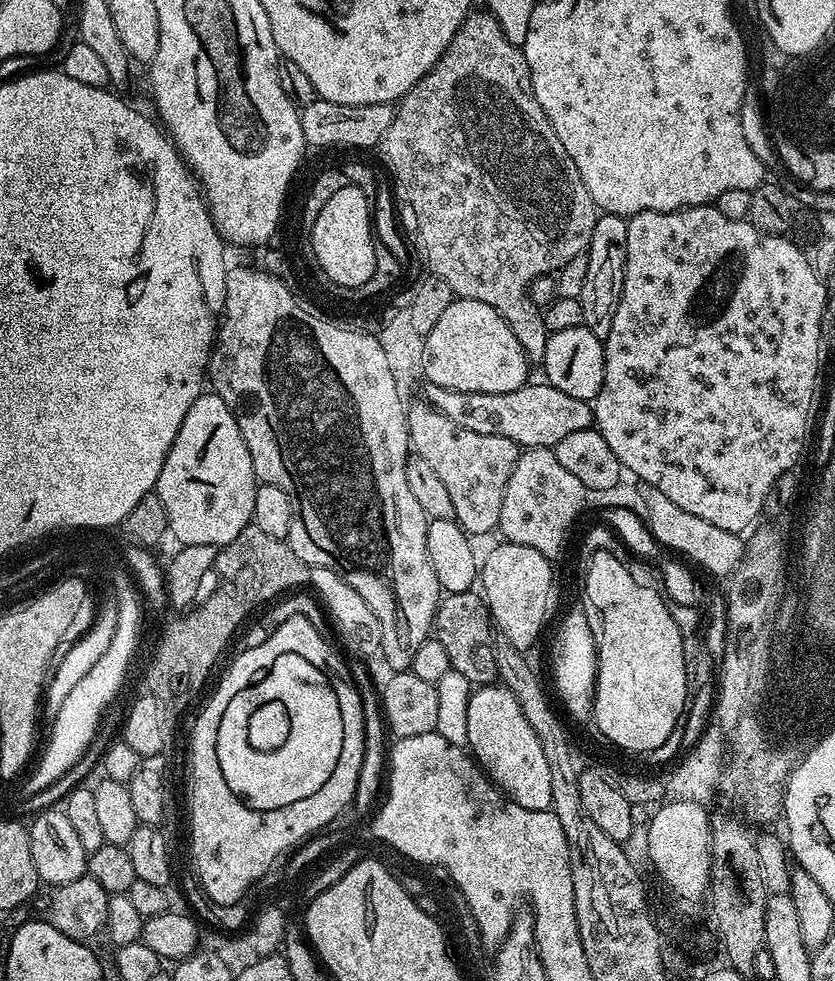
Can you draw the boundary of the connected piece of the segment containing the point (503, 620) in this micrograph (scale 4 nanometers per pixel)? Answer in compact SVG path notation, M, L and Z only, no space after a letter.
M500 542L497 548L488 552L488 557L483 557L482 567L478 572L478 584L482 589L484 601L488 603L488 613L492 615L495 631L503 639L510 642L510 646L521 650L529 650L540 640L544 627L557 619L556 607L560 604L560 592L556 589L556 572L553 561L548 560L538 550L521 544Z

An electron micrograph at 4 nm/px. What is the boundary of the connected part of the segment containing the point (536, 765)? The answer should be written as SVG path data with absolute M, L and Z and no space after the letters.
M480 686L473 691L469 698L468 709L466 710L466 734L468 742L467 751L474 757L477 765L482 769L485 776L518 806L526 806L526 810L538 810L539 812L547 812L552 806L552 786L550 784L550 762L546 762L546 750L542 750L542 742L538 738L538 734L534 734L534 726L530 726L530 722L526 722L526 714L522 712L522 706L518 702L518 698L503 686Z

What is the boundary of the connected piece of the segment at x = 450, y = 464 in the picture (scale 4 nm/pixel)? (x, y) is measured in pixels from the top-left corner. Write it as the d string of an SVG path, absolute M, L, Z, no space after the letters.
M409 403L406 408L411 451L426 458L426 463L446 486L450 502L454 502L454 519L461 530L472 538L495 533L502 518L502 494L506 494L506 482L510 482L514 462L521 454L520 445L498 434L474 434L474 430L450 422L434 405L419 403Z

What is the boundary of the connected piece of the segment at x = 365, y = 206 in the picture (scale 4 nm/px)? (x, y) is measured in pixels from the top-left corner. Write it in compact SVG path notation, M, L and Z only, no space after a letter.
M349 182L338 194L333 194L314 218L311 241L314 256L331 282L338 286L358 287L370 282L374 274L374 246L378 243L372 223L370 197L358 184Z

